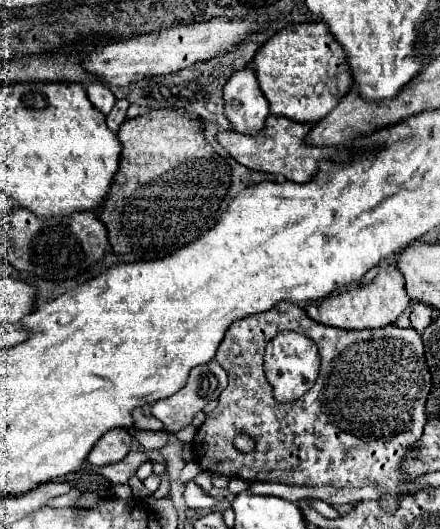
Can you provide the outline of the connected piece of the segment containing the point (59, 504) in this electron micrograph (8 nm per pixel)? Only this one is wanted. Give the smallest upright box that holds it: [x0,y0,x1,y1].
[48,488,80,508]

